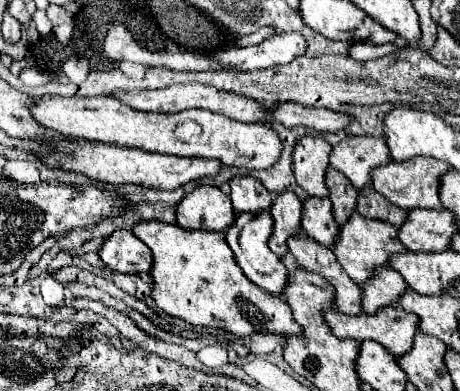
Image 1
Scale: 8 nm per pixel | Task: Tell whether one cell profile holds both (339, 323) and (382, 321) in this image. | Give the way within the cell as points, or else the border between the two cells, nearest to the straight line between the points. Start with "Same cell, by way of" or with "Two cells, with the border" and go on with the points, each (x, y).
Same cell, by way of (363, 333)

